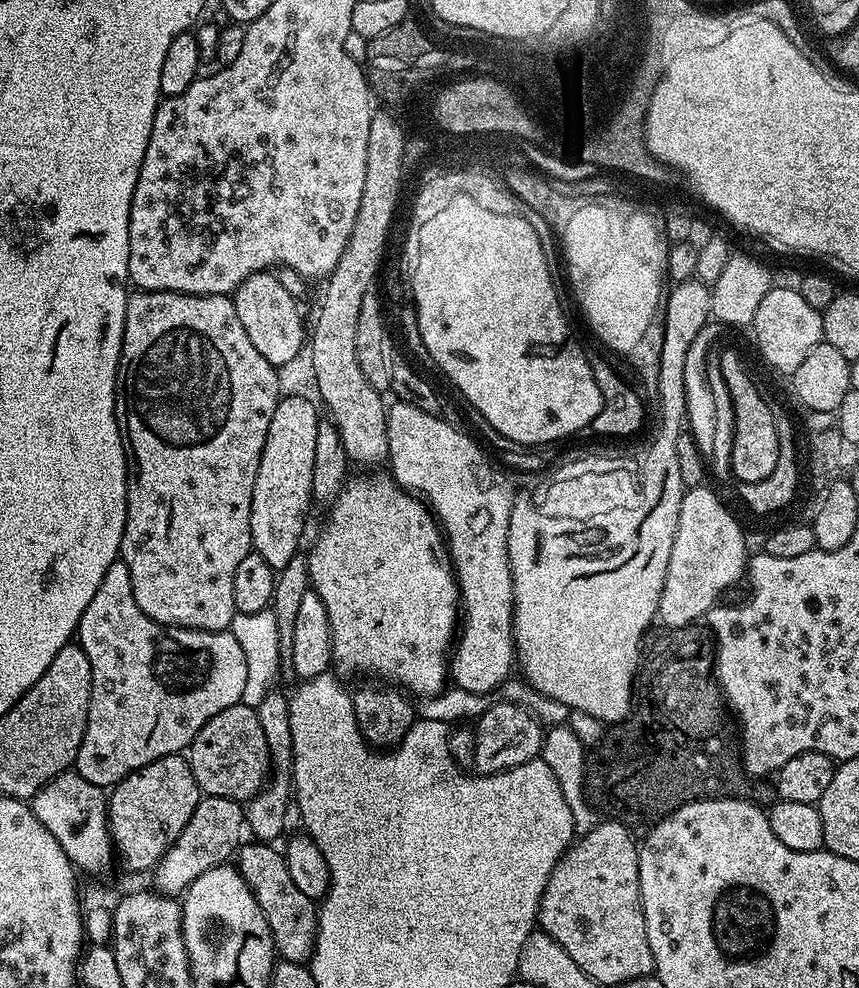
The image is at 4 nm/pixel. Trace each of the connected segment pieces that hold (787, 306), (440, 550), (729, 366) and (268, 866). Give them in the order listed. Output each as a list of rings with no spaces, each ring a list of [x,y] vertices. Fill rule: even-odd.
[[[773,286],[758,305],[758,314],[754,314],[750,325],[756,331],[756,344],[760,347],[760,356],[776,372],[790,374],[802,366],[806,354],[814,350],[824,339],[824,318],[821,309],[810,306],[806,298],[795,288]]]
[[[360,474],[355,478],[349,479],[345,483],[344,488],[340,491],[340,496],[336,501],[327,509],[328,521],[324,524],[324,529],[320,532],[320,537],[316,540],[316,545],[312,548],[312,553],[307,553],[308,561],[308,583],[311,591],[318,594],[318,598],[322,598],[322,604],[326,606],[326,618],[330,618],[330,630],[332,631],[332,668],[334,669],[335,675],[340,678],[344,676],[381,676],[381,681],[387,682],[389,685],[395,686],[398,689],[403,690],[405,693],[413,694],[417,692],[417,697],[430,697],[436,696],[440,692],[444,691],[446,685],[450,680],[450,649],[454,644],[454,637],[458,632],[458,617],[461,615],[462,609],[460,607],[460,585],[456,582],[456,574],[450,563],[449,557],[446,555],[446,541],[444,533],[441,532],[439,523],[435,516],[432,514],[432,509],[424,503],[423,500],[418,496],[413,496],[411,492],[405,492],[395,480],[392,479],[391,475],[384,474],[384,476],[372,476],[376,474]]]
[[[725,355],[722,363],[726,386],[732,389],[730,398],[734,410],[731,475],[736,475],[740,484],[762,482],[762,478],[767,478],[774,471],[778,456],[782,452],[782,446],[780,446],[781,425],[774,418],[774,414],[770,414],[770,403],[766,402],[763,394],[756,389],[756,384],[752,381],[747,366],[740,364],[740,360],[736,356],[727,357]]]
[[[268,842],[251,843],[245,843],[239,849],[238,867],[242,878],[246,878],[258,906],[262,906],[279,959],[298,964],[311,961],[316,945],[317,905],[310,898],[306,898],[306,894],[302,894],[298,886],[294,886],[290,879],[290,870],[286,870],[284,853],[279,847],[276,848]]]

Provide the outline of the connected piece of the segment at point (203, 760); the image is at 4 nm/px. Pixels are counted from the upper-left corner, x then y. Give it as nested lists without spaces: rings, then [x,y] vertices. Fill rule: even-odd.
[[[243,702],[227,707],[221,713],[216,714],[210,722],[206,722],[206,725],[189,744],[186,756],[196,784],[199,786],[201,793],[207,796],[247,802],[266,785],[271,773],[266,734],[263,733],[262,726],[259,725],[255,707]]]

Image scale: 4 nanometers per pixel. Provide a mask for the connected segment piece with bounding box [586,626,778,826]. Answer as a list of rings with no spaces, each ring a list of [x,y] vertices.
[[[656,626],[644,636],[642,643],[642,671],[639,673],[638,683],[634,688],[636,699],[634,707],[624,720],[621,720],[618,724],[611,725],[605,731],[598,743],[601,744],[597,746],[596,753],[591,753],[590,759],[587,761],[587,791],[597,805],[600,803],[608,811],[607,815],[611,819],[616,820],[619,824],[627,824],[629,826],[635,826],[635,824],[651,826],[657,824],[660,820],[665,820],[671,812],[678,810],[682,805],[689,804],[695,800],[750,800],[754,804],[768,806],[777,799],[778,793],[767,779],[753,778],[744,770],[743,759],[738,755],[738,751],[742,746],[742,740],[738,735],[738,728],[734,723],[733,713],[725,701],[724,693],[720,691],[720,685],[716,682],[714,675],[715,662],[716,646],[714,637],[707,627],[666,628]]]

